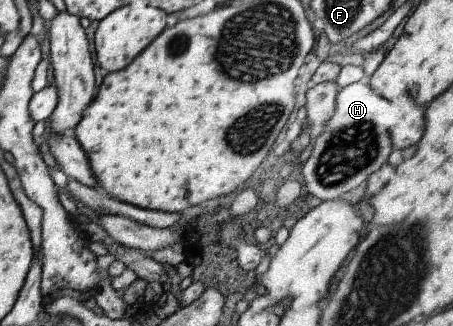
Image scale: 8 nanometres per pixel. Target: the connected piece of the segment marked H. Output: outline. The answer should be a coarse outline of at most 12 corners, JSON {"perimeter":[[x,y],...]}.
{"perimeter":[[367,82],[335,98],[305,188],[339,198],[387,162],[385,102]]}

